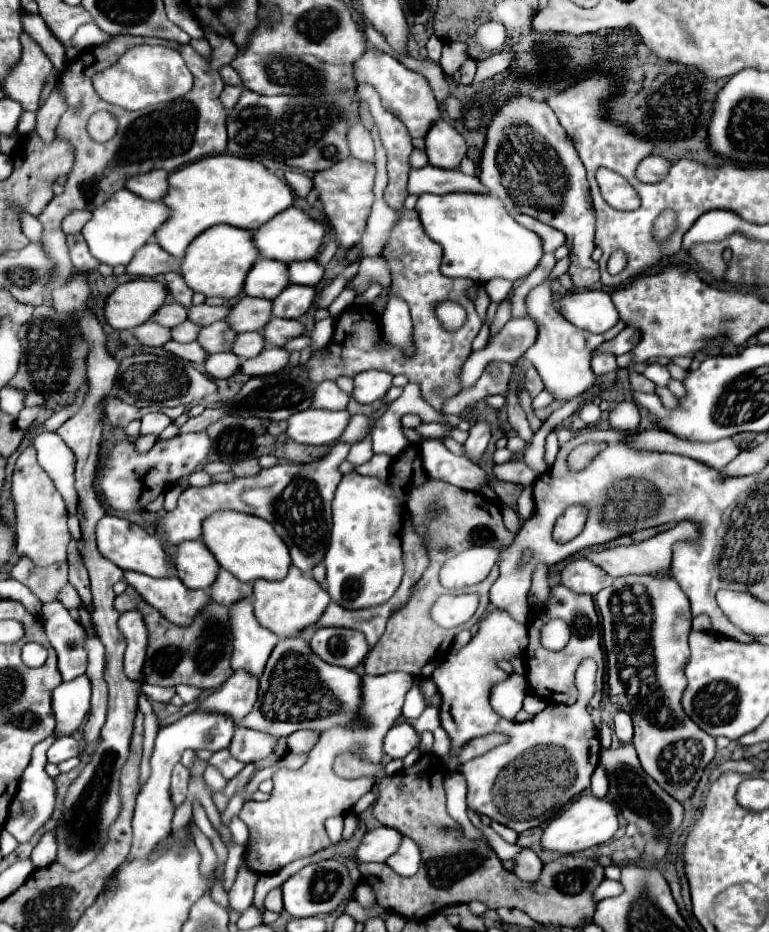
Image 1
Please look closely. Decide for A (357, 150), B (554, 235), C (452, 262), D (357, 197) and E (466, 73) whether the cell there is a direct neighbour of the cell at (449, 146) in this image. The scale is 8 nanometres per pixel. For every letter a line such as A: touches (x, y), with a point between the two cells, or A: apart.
A: apart
B: apart
C: apart
D: apart
E: apart

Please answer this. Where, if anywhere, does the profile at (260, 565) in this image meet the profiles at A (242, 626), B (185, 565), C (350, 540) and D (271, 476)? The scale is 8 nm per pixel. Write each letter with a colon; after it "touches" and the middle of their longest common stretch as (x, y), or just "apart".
A: apart
B: touches (211, 553)
C: apart
D: touches (255, 516)

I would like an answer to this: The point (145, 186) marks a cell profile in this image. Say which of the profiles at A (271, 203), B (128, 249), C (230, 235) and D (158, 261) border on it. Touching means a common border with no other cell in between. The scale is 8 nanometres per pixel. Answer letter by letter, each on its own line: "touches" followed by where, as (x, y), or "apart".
A: touches (167, 184)
B: touches (142, 196)
C: apart
D: apart

